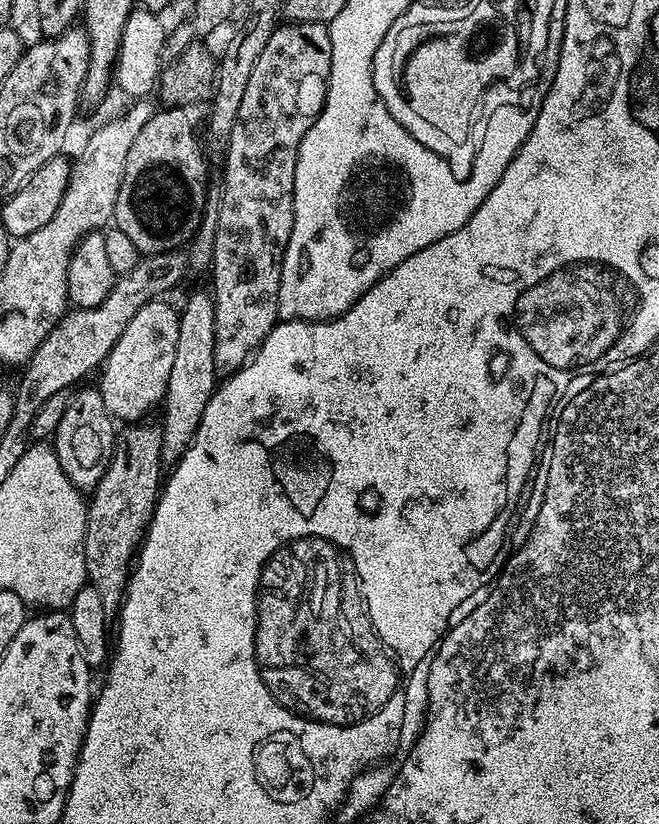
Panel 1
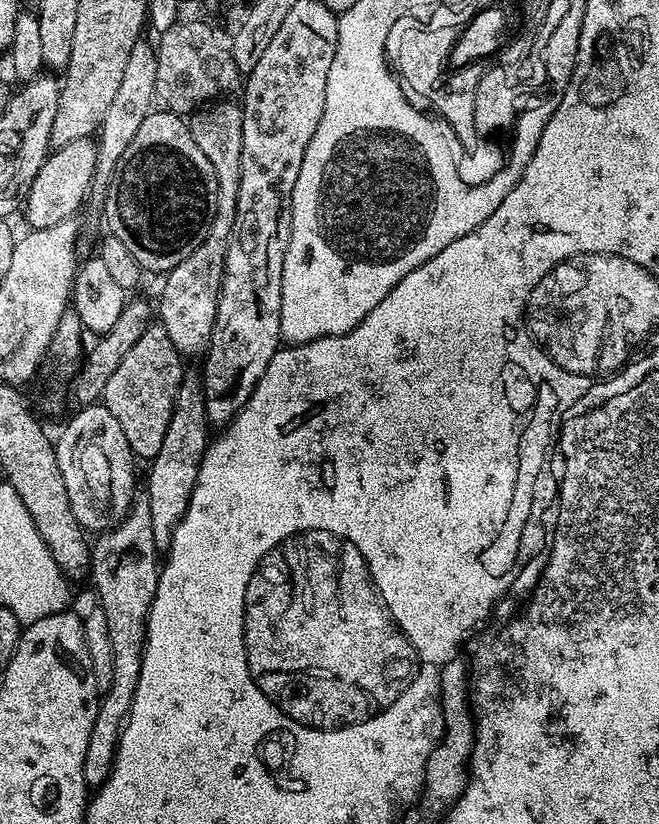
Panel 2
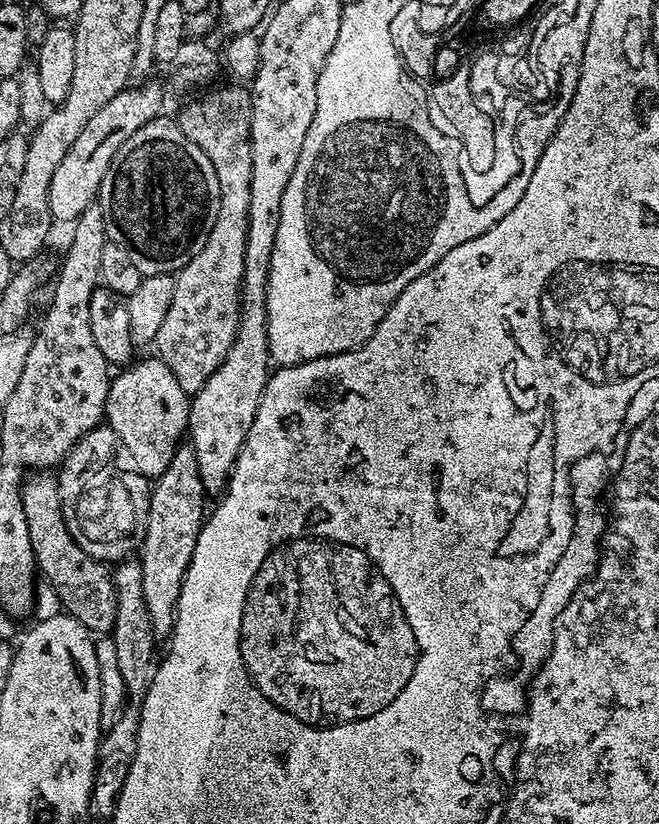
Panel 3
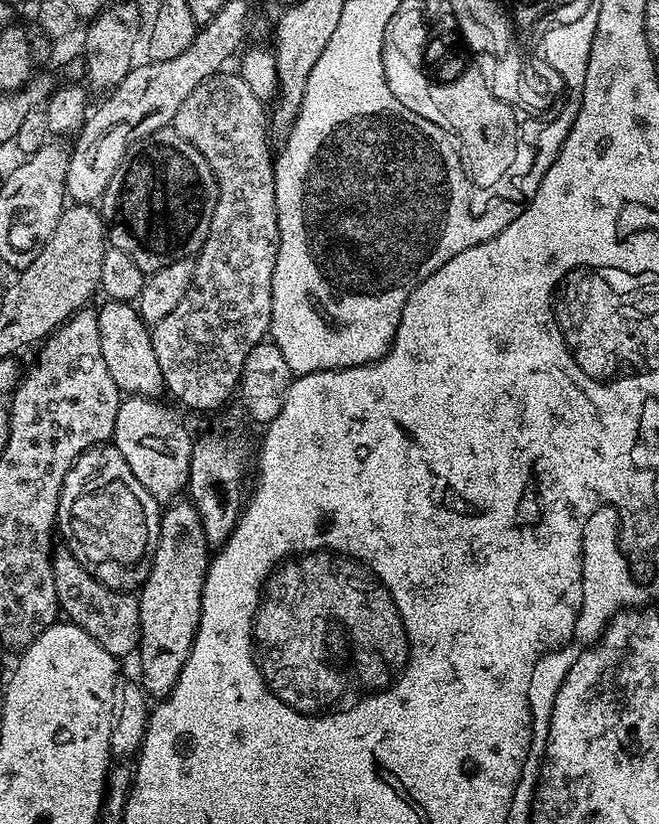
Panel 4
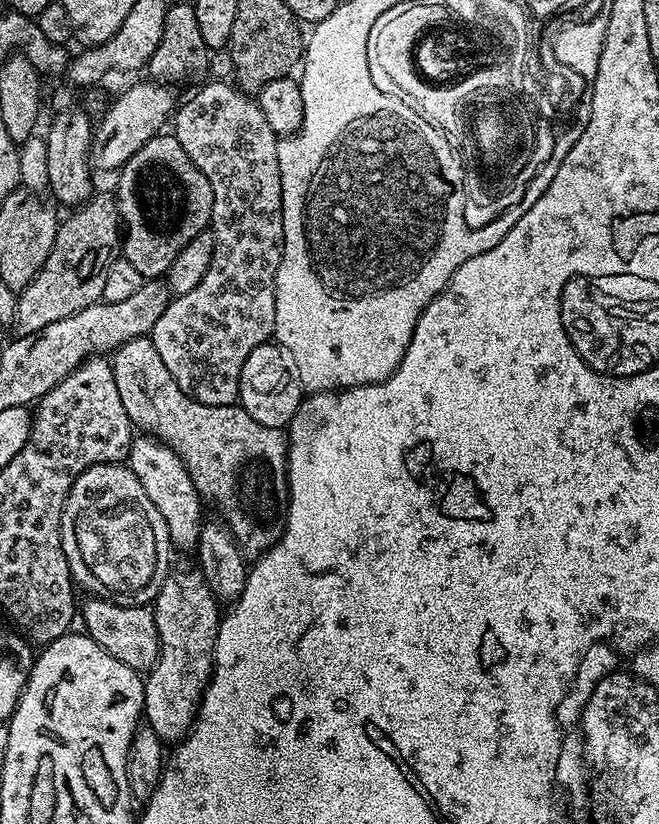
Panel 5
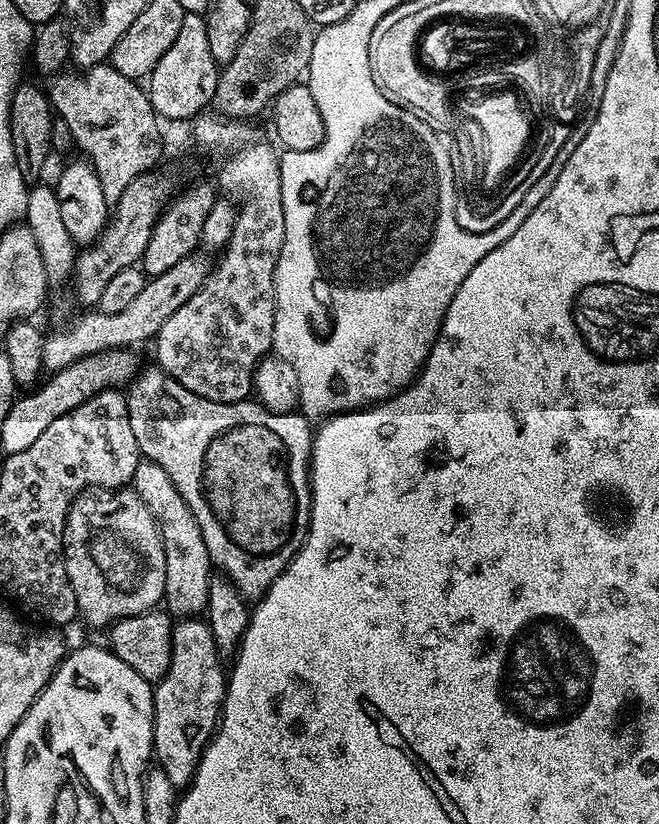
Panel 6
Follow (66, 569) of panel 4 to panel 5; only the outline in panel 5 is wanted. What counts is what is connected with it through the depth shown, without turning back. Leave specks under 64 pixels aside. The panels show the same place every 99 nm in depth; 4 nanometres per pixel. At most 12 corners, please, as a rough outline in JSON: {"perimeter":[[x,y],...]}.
{"perimeter":[[89,597],[85,633],[144,674],[158,656],[151,607]]}

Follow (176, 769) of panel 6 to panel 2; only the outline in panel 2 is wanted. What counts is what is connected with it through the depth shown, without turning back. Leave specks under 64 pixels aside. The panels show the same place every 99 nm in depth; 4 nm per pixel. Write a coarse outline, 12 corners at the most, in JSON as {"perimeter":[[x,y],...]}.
{"perimeter":[[199,375],[178,386],[148,468],[157,549],[188,509],[210,425]]}

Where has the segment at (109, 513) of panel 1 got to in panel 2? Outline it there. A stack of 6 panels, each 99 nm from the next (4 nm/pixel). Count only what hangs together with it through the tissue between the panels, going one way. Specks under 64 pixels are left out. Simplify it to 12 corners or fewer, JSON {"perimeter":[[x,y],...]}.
{"perimeter":[[147,495],[90,548],[114,674],[86,746],[108,779],[160,580]]}

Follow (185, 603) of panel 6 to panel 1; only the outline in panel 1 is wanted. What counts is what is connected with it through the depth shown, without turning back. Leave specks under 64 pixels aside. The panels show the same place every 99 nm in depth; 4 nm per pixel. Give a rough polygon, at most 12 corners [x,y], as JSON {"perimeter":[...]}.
{"perimeter":[[146,302],[105,357],[98,387],[140,422],[170,382],[179,311]]}

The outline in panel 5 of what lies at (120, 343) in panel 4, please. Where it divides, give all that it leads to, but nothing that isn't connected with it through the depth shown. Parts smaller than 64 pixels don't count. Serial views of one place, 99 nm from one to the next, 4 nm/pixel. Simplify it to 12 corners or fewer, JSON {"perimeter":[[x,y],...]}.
{"perimeter":[[151,335],[111,353],[122,407],[182,458],[240,551],[279,541],[288,441],[174,382]]}

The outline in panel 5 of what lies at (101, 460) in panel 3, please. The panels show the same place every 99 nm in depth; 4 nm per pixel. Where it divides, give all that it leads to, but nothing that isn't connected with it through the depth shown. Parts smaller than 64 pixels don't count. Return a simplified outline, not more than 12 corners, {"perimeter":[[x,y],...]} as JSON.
{"perimeter":[[127,463],[70,486],[64,552],[104,536],[104,600],[153,603],[174,552]]}

